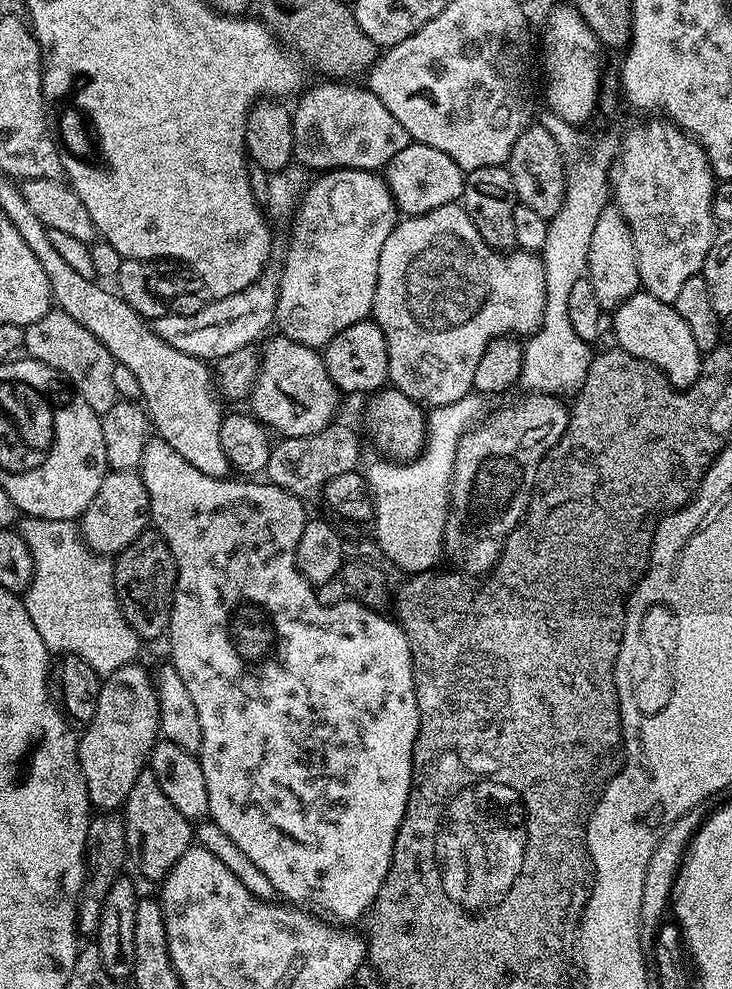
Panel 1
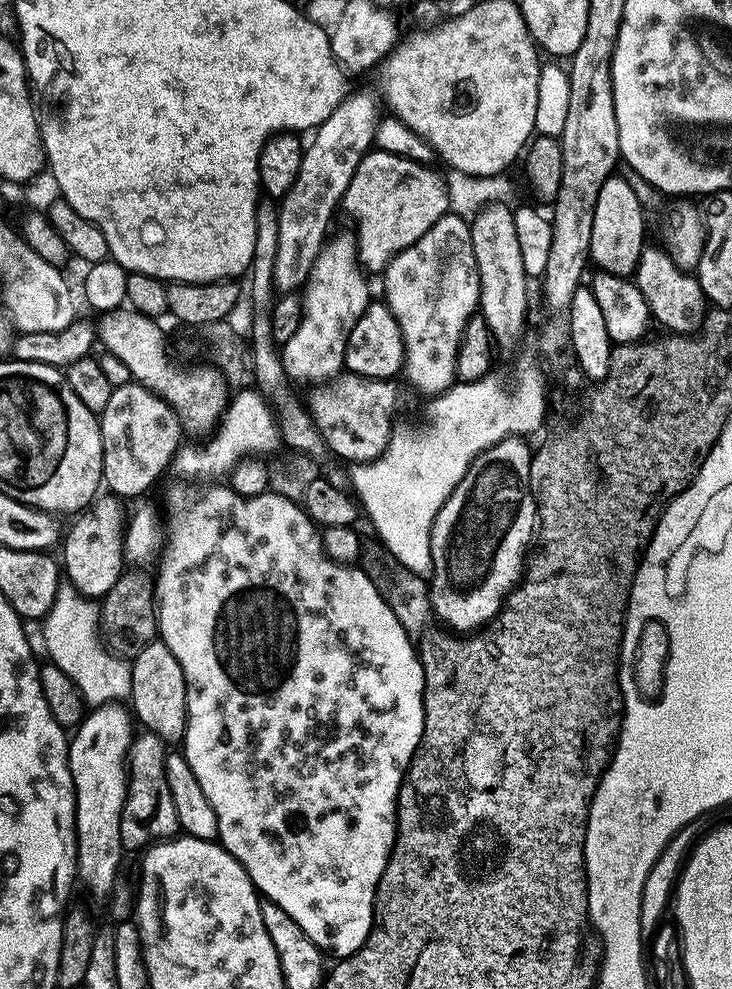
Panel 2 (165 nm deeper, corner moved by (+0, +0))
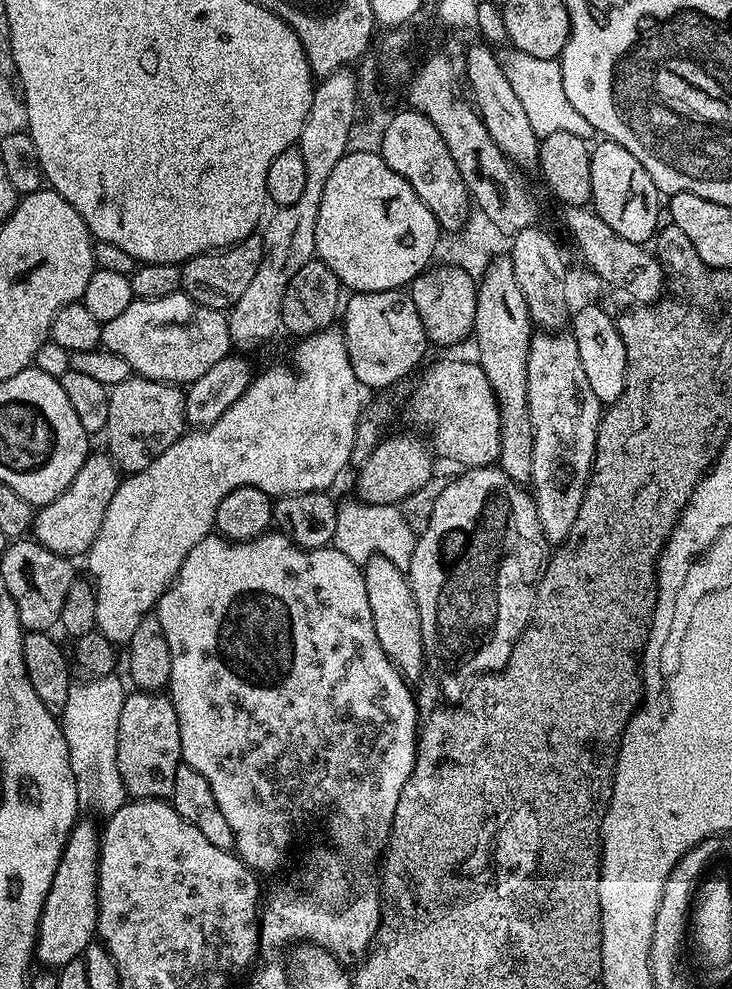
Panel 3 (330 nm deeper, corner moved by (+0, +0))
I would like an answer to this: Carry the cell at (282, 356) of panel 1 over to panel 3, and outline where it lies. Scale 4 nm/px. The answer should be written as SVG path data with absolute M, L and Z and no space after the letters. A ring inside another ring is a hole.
M440 360L426 368L412 392L412 420L428 431L431 451L444 460L464 464L460 466L465 469L495 465L502 446L500 407L482 366L468 360Z

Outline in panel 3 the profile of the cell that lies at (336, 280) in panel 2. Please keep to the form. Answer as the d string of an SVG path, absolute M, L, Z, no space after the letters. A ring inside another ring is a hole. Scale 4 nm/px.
M329 326L323 332L315 332L312 336L303 337L297 344L300 345L297 346L296 353L292 356L292 368L272 368L269 372L262 373L261 376L259 373L242 394L242 398L238 398L238 402L234 402L234 406L230 406L230 410L226 410L226 414L222 414L222 418L218 418L218 422L214 422L209 428L185 431L184 435L174 442L174 446L170 446L165 452L158 454L158 458L154 458L154 462L150 462L150 466L146 466L146 470L138 470L125 475L121 479L118 490L114 490L114 498L110 498L110 506L106 506L106 518L102 518L102 526L86 553L89 572L87 575L96 589L95 631L101 632L111 644L127 646L130 638L134 638L134 630L138 630L138 622L142 622L142 618L155 609L162 594L176 581L178 570L182 570L182 562L186 562L186 554L190 554L190 550L194 550L194 546L198 546L198 542L202 542L202 538L213 535L216 527L216 511L222 498L226 498L226 494L239 488L257 488L273 498L293 496L299 492L323 492L331 489L331 484L339 478L340 471L344 467L349 467L362 407L362 399L360 400L362 386L354 374L354 366L350 366L350 354L346 350L344 333L339 327Z

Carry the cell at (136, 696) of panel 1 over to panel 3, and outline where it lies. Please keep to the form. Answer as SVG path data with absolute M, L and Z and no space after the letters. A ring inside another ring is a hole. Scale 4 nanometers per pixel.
M77 819L76 825L68 833L68 840L62 846L60 861L52 873L50 890L44 894L42 914L38 918L38 935L36 938L35 959L44 963L48 970L59 970L71 960L79 960L84 955L86 946L93 943L96 936L96 895L98 894L98 870L100 869L100 833L90 821Z

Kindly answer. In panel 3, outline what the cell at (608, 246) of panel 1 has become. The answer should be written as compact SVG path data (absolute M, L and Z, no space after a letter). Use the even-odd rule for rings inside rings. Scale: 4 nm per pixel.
M601 139L599 143L600 145L597 148L595 145L590 152L592 158L590 162L591 207L596 215L602 218L602 222L606 222L606 226L610 226L610 230L614 230L616 236L626 238L635 244L647 245L655 237L658 225L661 223L662 194L654 186L650 174L646 174L646 166L642 166L642 162L638 162L638 158L634 158L634 154L630 154L630 150L626 150L626 146L618 146L618 142L605 139Z

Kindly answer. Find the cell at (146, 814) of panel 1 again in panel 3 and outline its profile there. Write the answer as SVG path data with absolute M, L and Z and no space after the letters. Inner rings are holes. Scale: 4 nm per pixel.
M132 690L122 702L122 714L116 721L116 765L124 783L125 793L137 800L163 800L174 790L174 774L182 763L180 755L180 727L178 714L172 705L171 695L160 692Z

